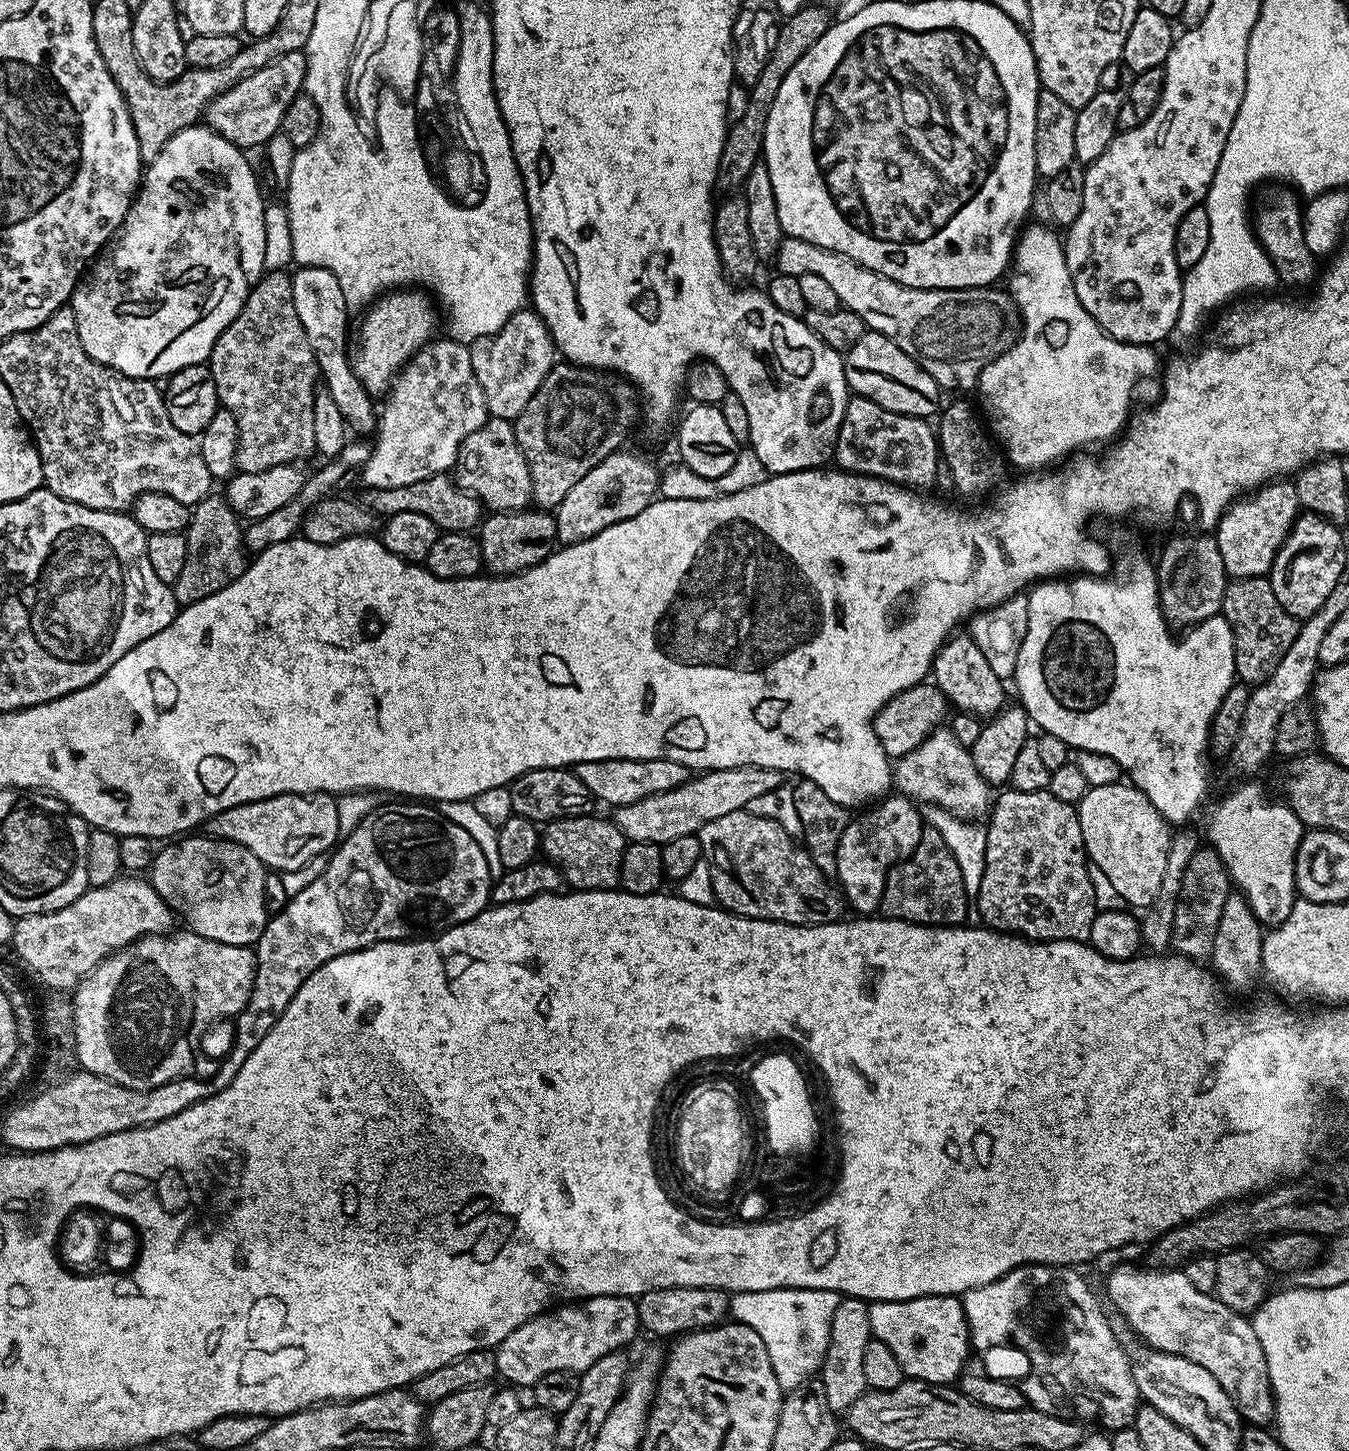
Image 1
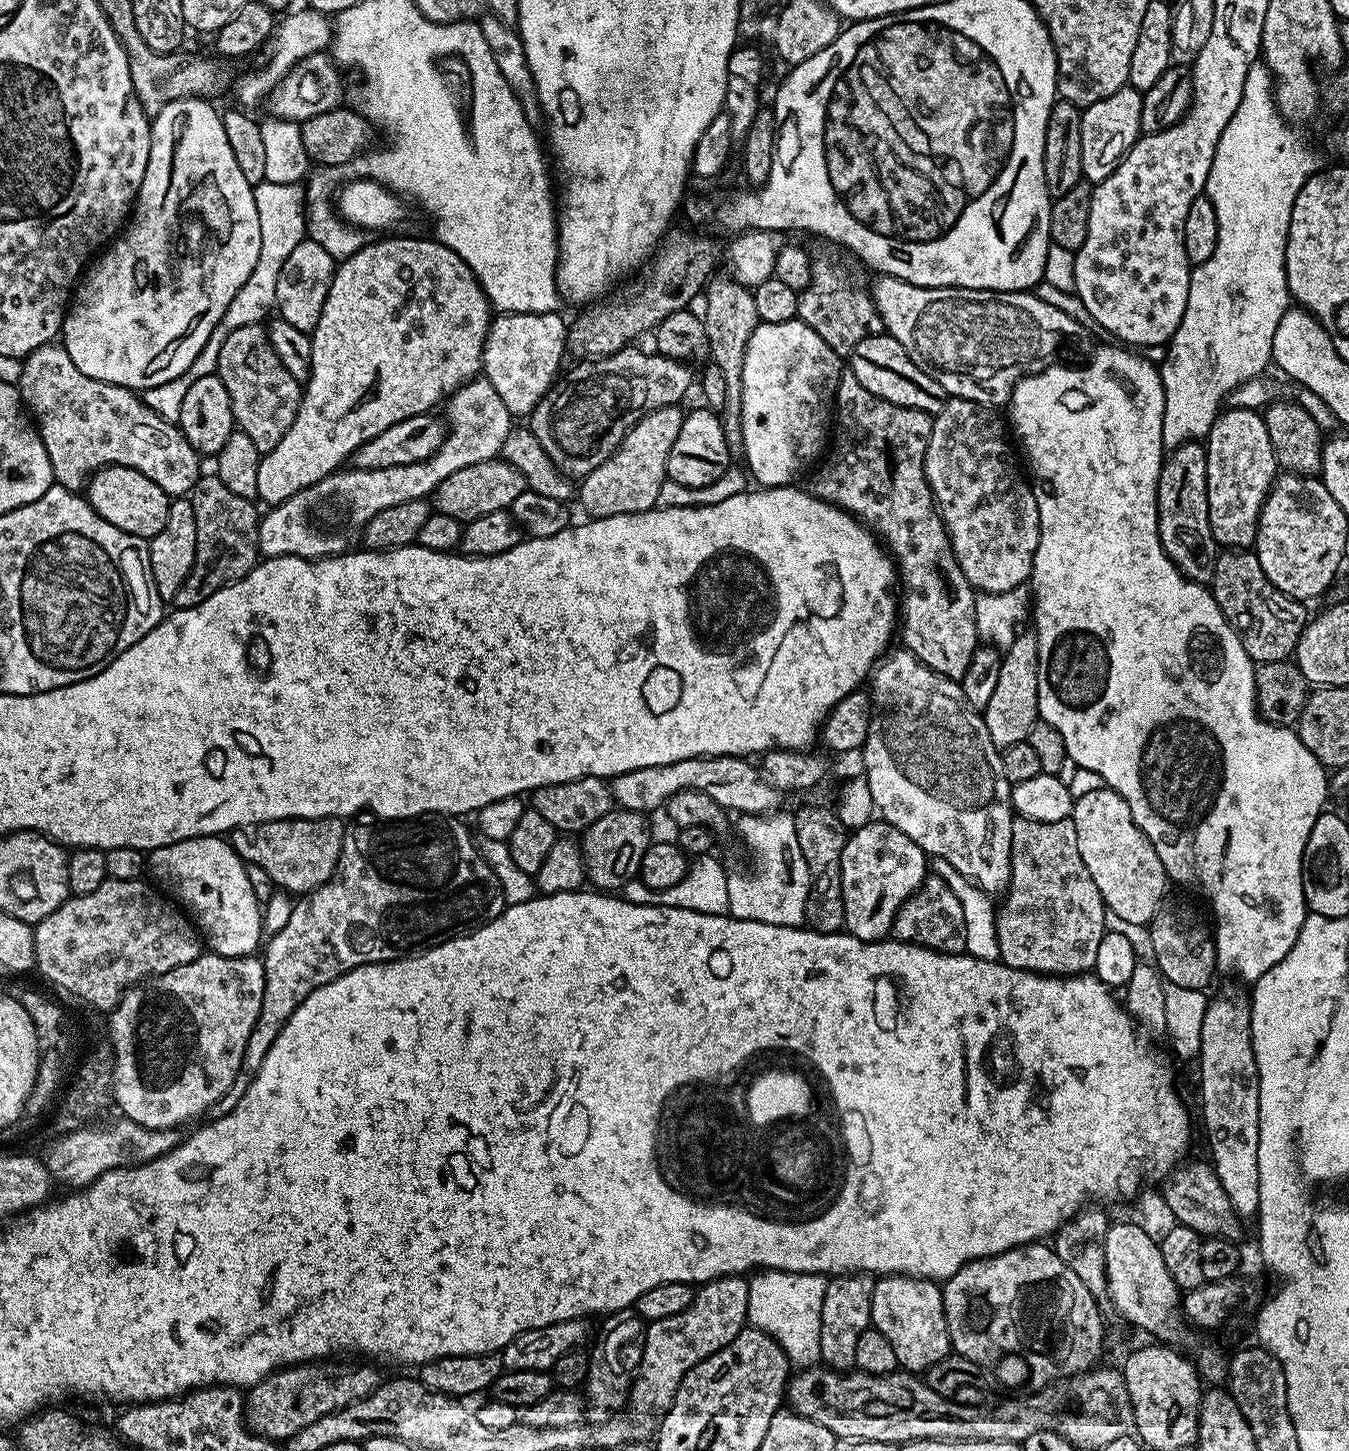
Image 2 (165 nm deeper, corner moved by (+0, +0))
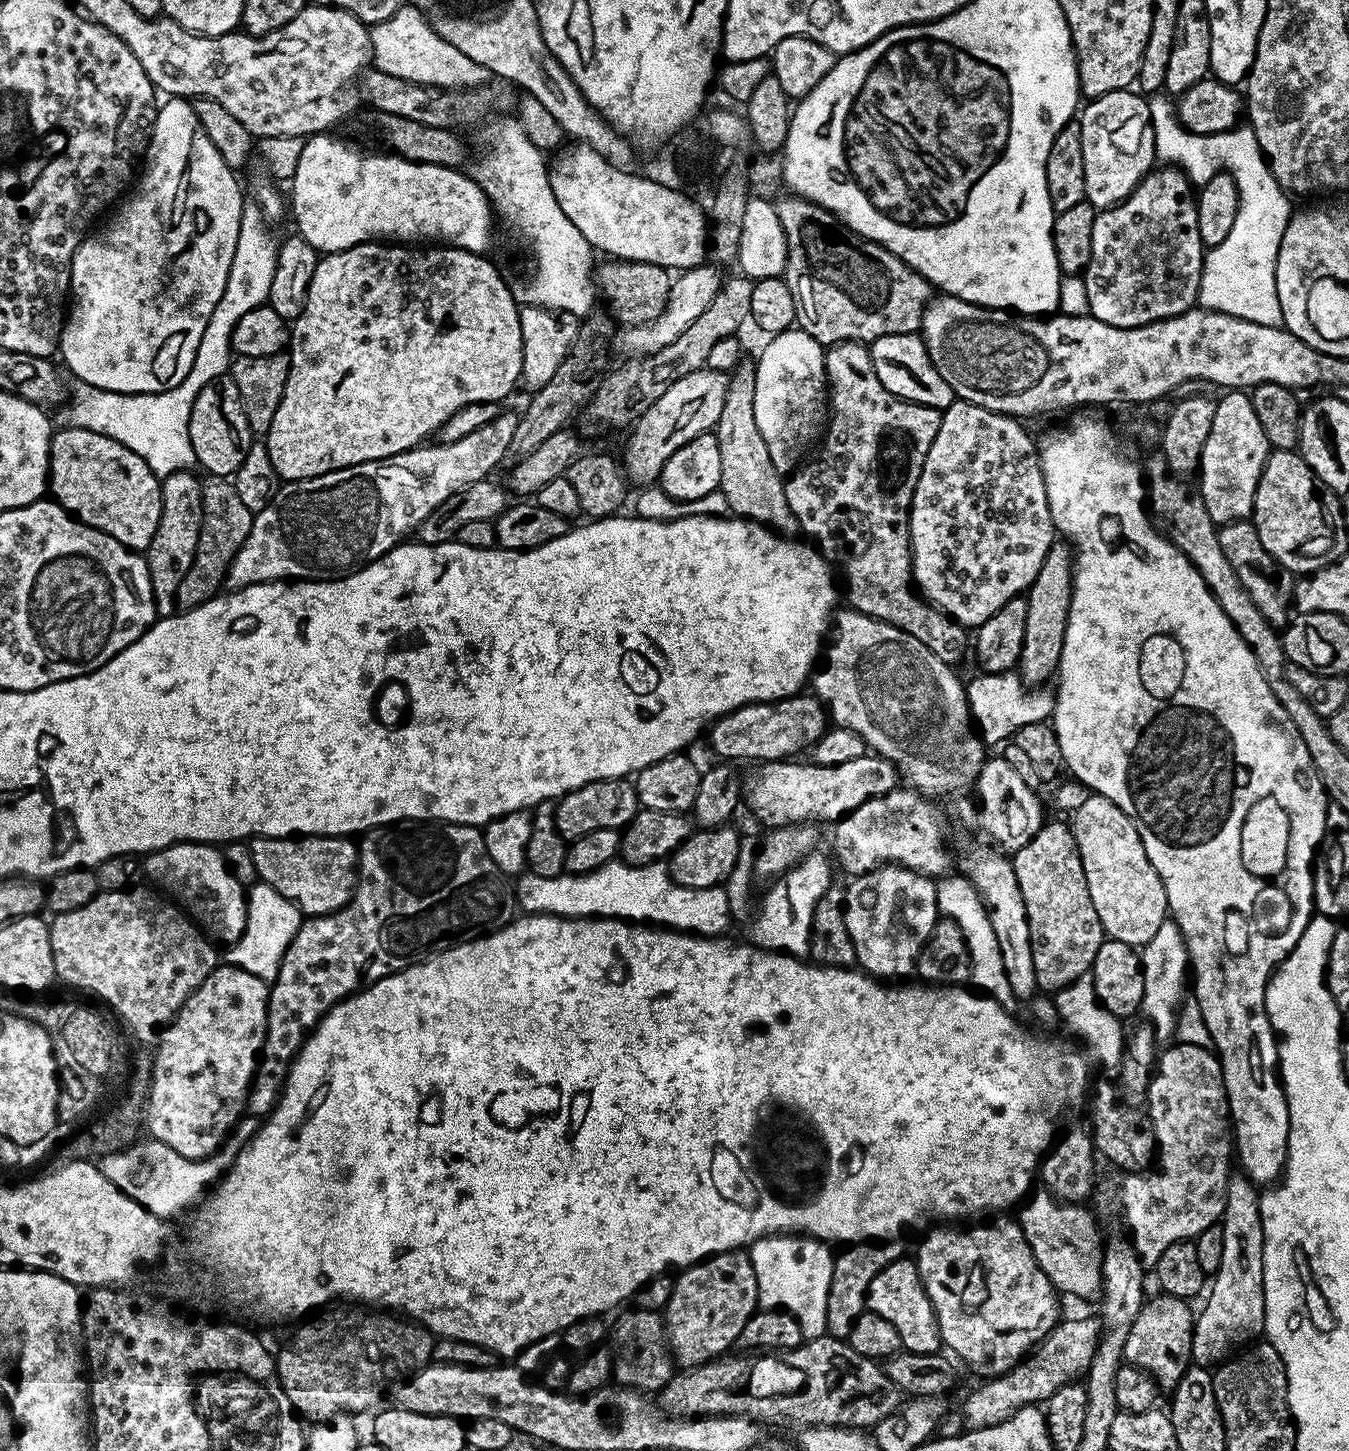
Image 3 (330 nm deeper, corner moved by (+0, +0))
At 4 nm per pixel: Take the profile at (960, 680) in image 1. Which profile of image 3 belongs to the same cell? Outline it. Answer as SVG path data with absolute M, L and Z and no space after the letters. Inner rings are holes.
M847 340L831 345L824 354L824 369L830 389L830 419L816 461L797 467L785 479L786 502L790 502L790 510L796 515L800 532L808 535L805 537L814 542L825 557L840 560L844 567L844 588L852 603L849 605L855 611L892 624L918 638L918 642L938 654L942 662L956 666L964 654L965 625L957 624L914 591L912 544L908 541L908 516L912 513L914 490L918 486L926 454L934 442L934 434L938 434L941 409L913 404L911 400L890 394L890 390L878 382L878 374L874 374L872 353L867 343Z

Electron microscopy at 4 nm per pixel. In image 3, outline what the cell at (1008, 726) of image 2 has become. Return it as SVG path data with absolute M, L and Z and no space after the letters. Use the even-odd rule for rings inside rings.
M1053 542L1046 554L1046 562L1042 562L1042 570L1038 570L1038 578L1034 578L1034 582L1028 587L1026 634L1022 637L1022 654L1018 665L1018 675L1025 685L1042 686L1057 675L1066 618L1072 601L1073 559L1073 549L1067 543Z

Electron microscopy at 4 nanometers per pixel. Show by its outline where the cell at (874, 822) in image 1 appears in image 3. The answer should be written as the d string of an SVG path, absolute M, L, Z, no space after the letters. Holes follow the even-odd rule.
M882 864L879 868L864 872L860 876L852 876L849 881L849 884L846 884L844 888L844 917L846 918L846 930L850 930L850 942L854 942L856 964L868 975L875 976L884 982L900 982L911 977L916 970L916 959L920 956L921 950L924 949L925 942L932 937L932 931L938 919L936 880L922 875L921 872L903 868L900 864Z

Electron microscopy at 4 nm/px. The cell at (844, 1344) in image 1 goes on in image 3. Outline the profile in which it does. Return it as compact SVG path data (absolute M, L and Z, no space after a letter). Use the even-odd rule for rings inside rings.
M893 1238L883 1242L861 1242L843 1249L844 1252L834 1259L834 1274L830 1278L830 1298L826 1298L827 1335L837 1340L847 1340L850 1330L854 1330L854 1322L866 1311L868 1287L890 1262L901 1259L905 1255L903 1239Z

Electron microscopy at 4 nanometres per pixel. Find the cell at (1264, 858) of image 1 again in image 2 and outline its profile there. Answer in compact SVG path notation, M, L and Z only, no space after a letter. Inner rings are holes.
M1112 344L1098 349L1089 358L1088 365L1085 368L1067 368L1066 365L1060 364L1061 362L1056 362L1045 368L1044 371L1039 372L1037 376L1023 376L1014 386L1012 399L1006 408L1011 431L1014 433L1018 444L1018 439L1020 439L1020 444L1024 447L1025 454L1028 455L1028 464L1032 467L1032 472L1030 471L1032 493L1036 496L1038 514L1040 515L1040 541L1038 542L1038 550L1034 554L1034 566L1030 577L1030 600L1034 605L1030 612L1030 620L1031 623L1036 623L1034 631L1038 638L1038 710L1040 711L1040 719L1046 721L1050 726L1054 726L1054 730L1058 730L1058 734L1062 734L1064 745L1068 751L1068 760L1071 763L1074 762L1073 765L1076 768L1085 768L1086 770L1092 770L1094 774L1100 774L1105 785L1114 789L1128 803L1130 814L1134 814L1134 822L1138 826L1138 830L1142 830L1142 834L1146 834L1146 838L1150 838L1154 850L1158 850L1158 858L1162 858L1162 866L1166 870L1169 881L1173 885L1181 884L1184 888L1197 888L1208 899L1208 904L1212 907L1213 917L1211 916L1211 919L1214 921L1217 969L1221 973L1229 972L1230 975L1237 976L1240 980L1258 980L1260 982L1264 980L1266 970L1270 970L1278 962L1282 962L1282 958L1286 958L1286 954L1290 954L1290 946L1294 946L1294 942L1298 938L1298 930L1302 930L1302 922L1306 915L1306 905L1304 903L1304 851L1306 850L1306 842L1310 838L1310 830L1314 830L1314 822L1320 817L1320 813L1325 811L1324 799L1329 799L1330 796L1328 791L1329 773L1318 762L1318 758L1314 758L1314 754L1310 754L1310 750L1306 750L1306 746L1302 746L1302 742L1296 737L1295 731L1291 727L1269 724L1267 720L1261 718L1260 713L1256 711L1256 683L1254 682L1256 670L1252 660L1246 654L1238 634L1222 614L1222 610L1218 606L1216 599L1212 597L1211 591L1205 585L1186 579L1176 569L1174 562L1170 562L1166 550L1162 550L1162 542L1158 538L1158 514L1156 513L1158 478L1166 455L1166 449L1162 442L1162 414L1164 413L1162 378L1160 377L1159 367L1155 363L1151 364L1150 361L1143 360L1140 356L1135 356L1132 353L1135 351L1129 350L1127 347Z

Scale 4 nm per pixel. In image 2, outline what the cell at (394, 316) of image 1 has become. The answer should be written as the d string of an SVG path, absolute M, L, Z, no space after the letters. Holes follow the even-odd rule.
M396 234L385 235L388 236L385 240L376 240L373 244L372 241L365 243L364 247L357 250L355 254L347 256L337 263L336 273L333 274L330 282L330 290L326 294L326 306L322 306L322 318L318 318L318 326L314 326L314 330L310 334L312 338L310 374L302 388L294 426L290 430L286 430L282 442L278 442L278 446L274 446L274 450L265 452L260 457L258 500L261 505L263 505L262 503L264 506L281 504L286 502L286 498L298 494L298 490L306 490L310 486L314 486L322 478L337 471L343 465L340 463L343 460L345 463L370 438L374 438L375 435L389 429L394 423L402 422L403 419L408 419L412 415L431 413L440 399L441 403L445 398L451 396L457 388L461 388L469 380L475 380L481 375L484 343L488 337L488 327L494 319L494 309L488 302L487 294L481 290L476 275L472 273L470 266L466 266L466 262L462 262L462 258L458 258L458 254L454 254L454 250L450 250L435 238L419 240L416 236L392 235Z

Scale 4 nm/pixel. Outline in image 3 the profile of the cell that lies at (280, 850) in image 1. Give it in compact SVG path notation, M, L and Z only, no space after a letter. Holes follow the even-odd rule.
M257 836L250 847L257 877L263 883L274 886L274 890L295 904L305 917L325 916L345 908L352 901L360 867L360 850L355 839L347 836Z

